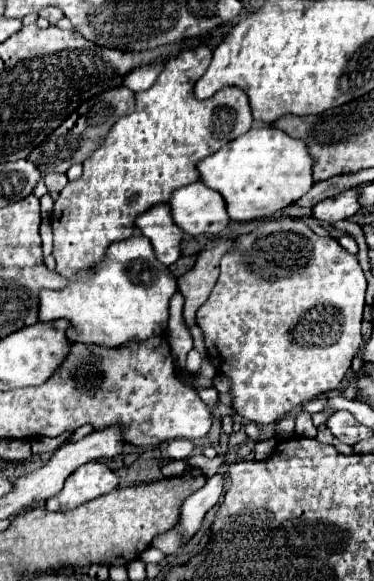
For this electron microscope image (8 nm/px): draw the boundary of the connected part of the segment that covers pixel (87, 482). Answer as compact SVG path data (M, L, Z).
M86 463L78 467L64 483L62 491L46 501L48 511L74 509L86 501L106 495L118 487L118 477L102 463Z

